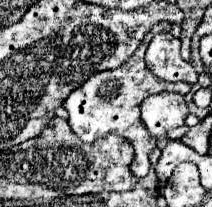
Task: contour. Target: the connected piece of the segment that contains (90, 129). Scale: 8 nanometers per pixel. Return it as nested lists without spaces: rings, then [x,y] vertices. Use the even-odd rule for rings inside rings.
[[[161,22],[155,28],[151,28],[151,32],[145,34],[143,42],[139,44],[137,52],[127,60],[127,64],[123,64],[117,70],[97,72],[85,84],[81,84],[77,90],[73,90],[67,96],[65,104],[63,104],[63,108],[69,112],[71,130],[83,142],[95,142],[97,138],[103,138],[107,134],[117,134],[117,136],[127,138],[133,144],[133,148],[135,148],[135,158],[131,163],[130,169],[137,177],[144,177],[151,170],[149,152],[155,148],[155,142],[157,142],[157,138],[149,136],[145,124],[141,122],[141,116],[139,116],[141,102],[147,96],[151,96],[155,92],[163,92],[163,90],[173,90],[173,92],[181,92],[181,94],[187,94],[191,90],[191,84],[161,80],[161,78],[153,76],[153,72],[149,72],[149,68],[145,66],[145,50],[147,50],[149,42],[153,40],[153,36],[157,32],[167,32],[167,30],[171,30],[169,22]]]

